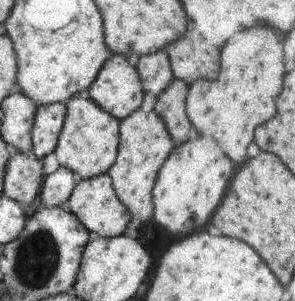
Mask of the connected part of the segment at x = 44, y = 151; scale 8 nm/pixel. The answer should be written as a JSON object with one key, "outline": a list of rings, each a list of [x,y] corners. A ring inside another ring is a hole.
{"outline":[[[66,103],[38,105],[36,109],[33,127],[33,144],[35,145],[33,155],[38,159],[43,159],[47,154],[56,150],[69,112]]]}

